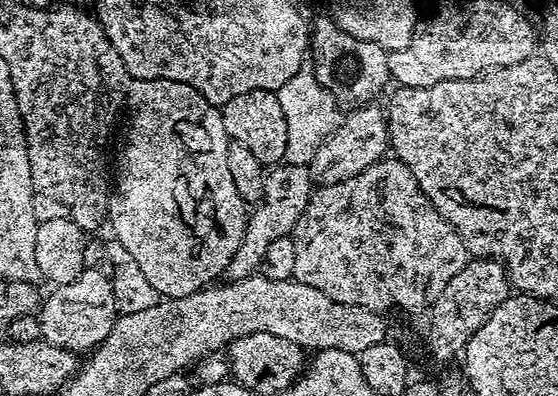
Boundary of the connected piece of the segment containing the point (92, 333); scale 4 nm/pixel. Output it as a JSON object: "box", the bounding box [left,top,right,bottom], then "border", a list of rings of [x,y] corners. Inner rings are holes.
{"box":[38,269,117,355],"border":[[[85,269],[83,275],[74,279],[74,283],[57,285],[51,291],[52,294],[43,298],[38,310],[38,320],[40,322],[40,335],[43,340],[49,341],[54,347],[70,349],[73,353],[80,355],[85,351],[92,351],[97,345],[102,344],[103,340],[110,335],[117,319],[116,308],[114,307],[114,291],[112,282],[107,276],[103,277],[100,269]]]}

